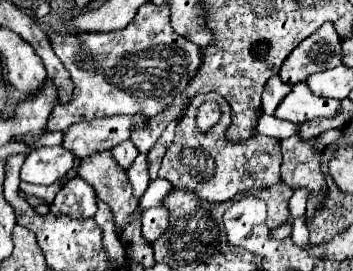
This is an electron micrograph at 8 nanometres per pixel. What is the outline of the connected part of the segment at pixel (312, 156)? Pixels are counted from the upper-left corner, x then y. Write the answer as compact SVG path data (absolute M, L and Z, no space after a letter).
M298 136L286 138L282 146L282 182L290 188L306 188L310 192L306 222L314 216L316 208L326 196L324 174L320 170L320 152L314 150L314 140L300 140Z

